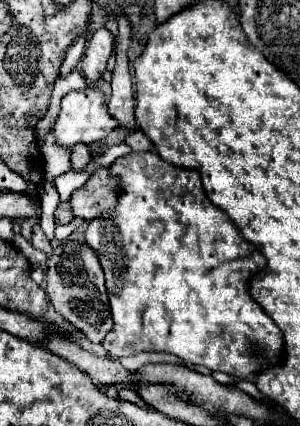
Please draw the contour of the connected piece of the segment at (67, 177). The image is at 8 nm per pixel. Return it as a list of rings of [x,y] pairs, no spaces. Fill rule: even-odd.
[[[67,172],[55,178],[54,184],[60,196],[61,199],[60,202],[68,201],[71,198],[73,191],[81,187],[75,186],[76,182],[74,181],[73,175],[76,176],[76,174],[78,176],[81,176],[79,175],[79,172],[78,173]]]

